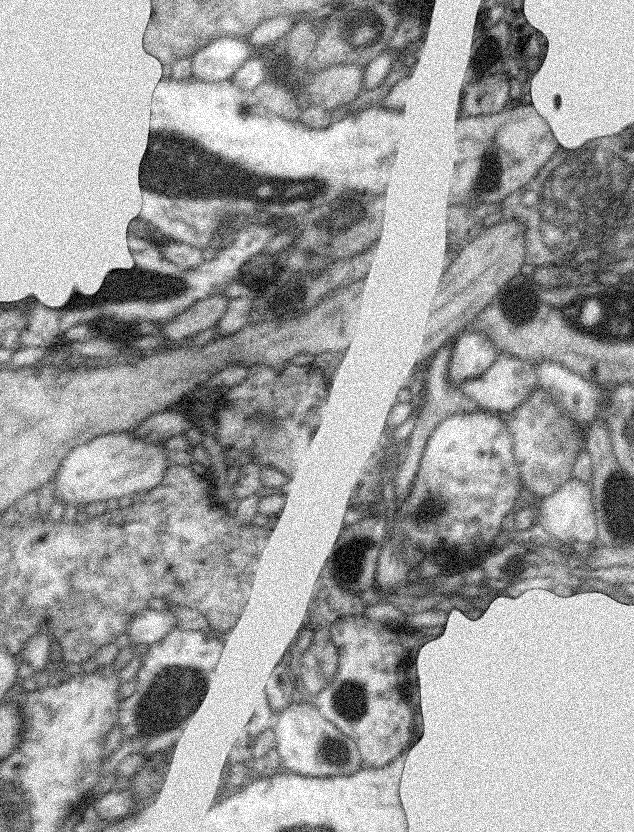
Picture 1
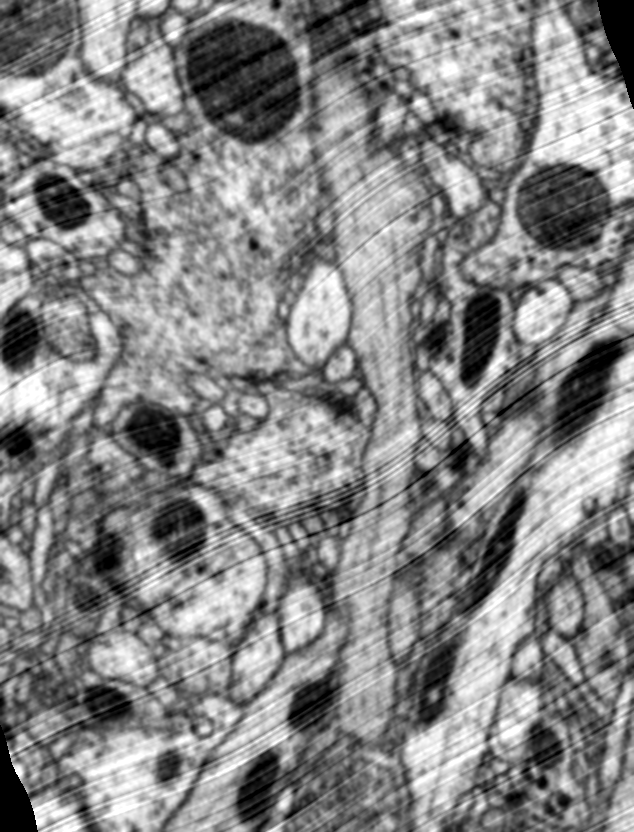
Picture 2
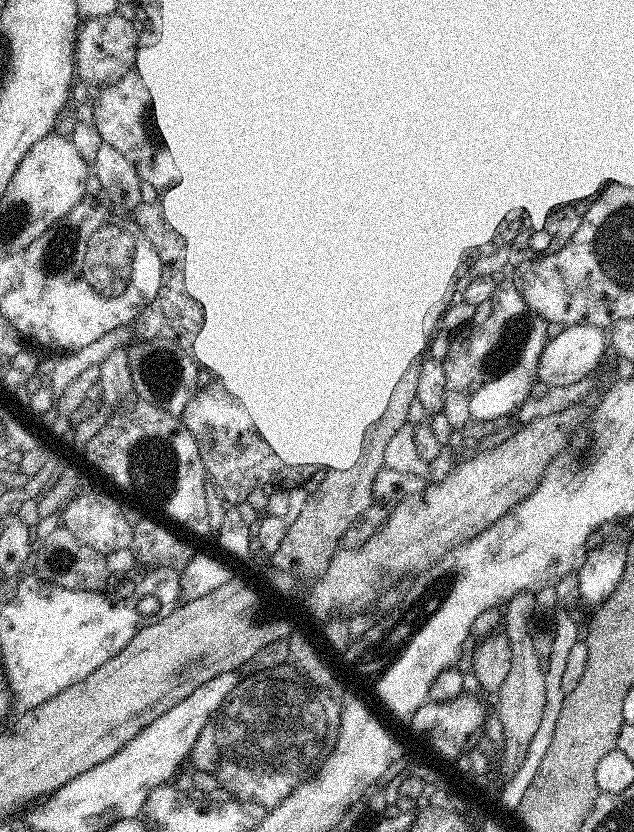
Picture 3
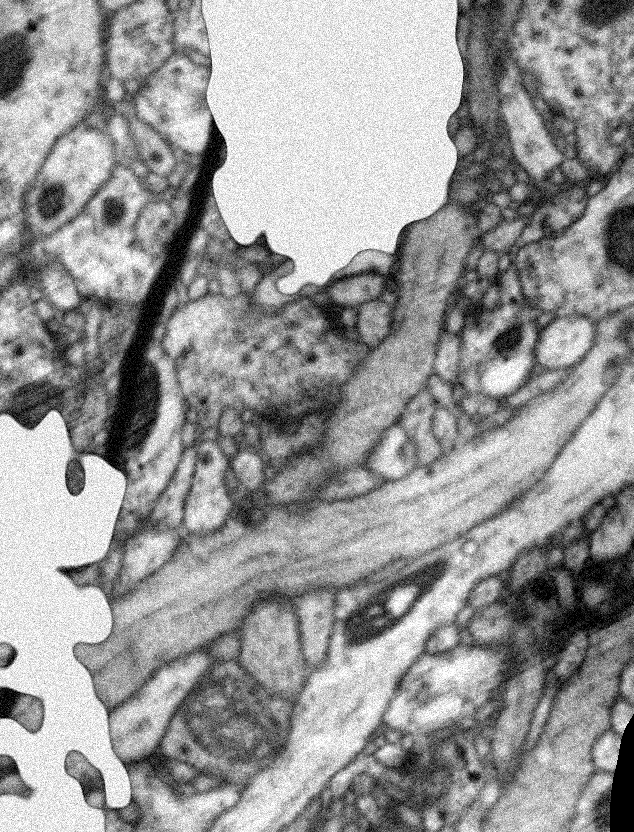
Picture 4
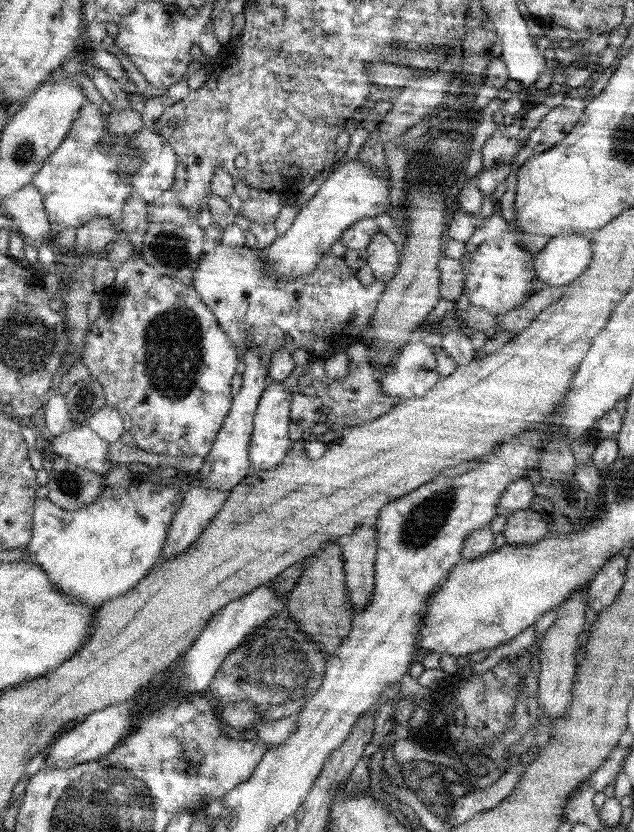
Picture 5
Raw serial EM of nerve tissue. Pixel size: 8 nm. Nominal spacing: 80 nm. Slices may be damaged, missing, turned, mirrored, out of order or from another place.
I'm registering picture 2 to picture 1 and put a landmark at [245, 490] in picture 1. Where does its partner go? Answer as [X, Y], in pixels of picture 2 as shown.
[244, 406]

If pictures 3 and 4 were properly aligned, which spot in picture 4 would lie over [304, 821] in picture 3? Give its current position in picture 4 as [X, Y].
[270, 812]

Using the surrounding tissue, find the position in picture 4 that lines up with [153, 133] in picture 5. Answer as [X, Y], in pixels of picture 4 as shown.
[181, 198]

